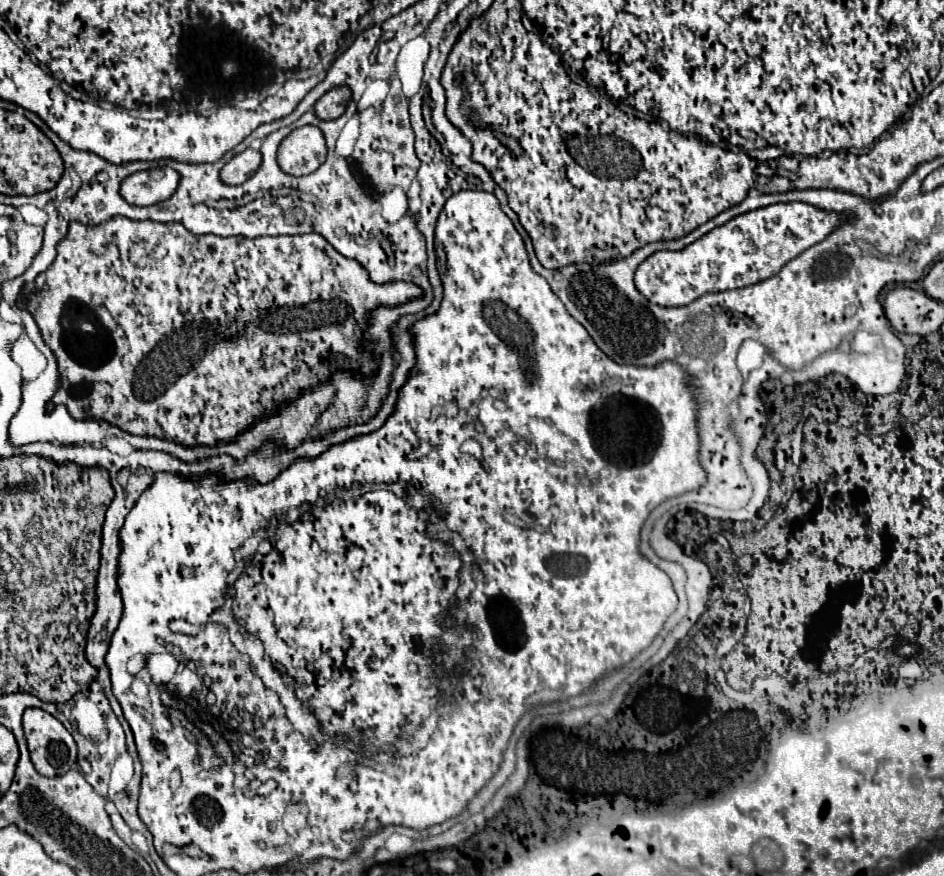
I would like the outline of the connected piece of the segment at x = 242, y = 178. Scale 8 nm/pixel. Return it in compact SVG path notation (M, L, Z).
M246 148L244 152L236 154L220 172L222 182L226 184L242 184L246 182L258 168L262 162L262 154L258 150Z

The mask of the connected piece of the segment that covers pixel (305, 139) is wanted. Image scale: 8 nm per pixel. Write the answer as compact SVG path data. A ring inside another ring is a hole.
M302 126L290 132L278 150L278 164L286 174L304 176L326 160L324 134L316 126Z

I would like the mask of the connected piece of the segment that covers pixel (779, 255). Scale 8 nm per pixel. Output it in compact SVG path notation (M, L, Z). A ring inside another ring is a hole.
M802 202L758 208L714 228L682 252L652 254L636 270L634 282L654 304L686 306L702 294L744 288L778 274L788 260L822 242L842 220L844 218L836 212L824 212Z

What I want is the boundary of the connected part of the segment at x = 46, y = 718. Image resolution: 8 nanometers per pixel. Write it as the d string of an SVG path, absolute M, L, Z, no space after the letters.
M26 708L24 710L24 734L30 750L30 760L34 768L42 776L60 776L66 774L76 764L76 742L72 734L64 728L60 720L56 720L52 714L40 710L40 708Z

